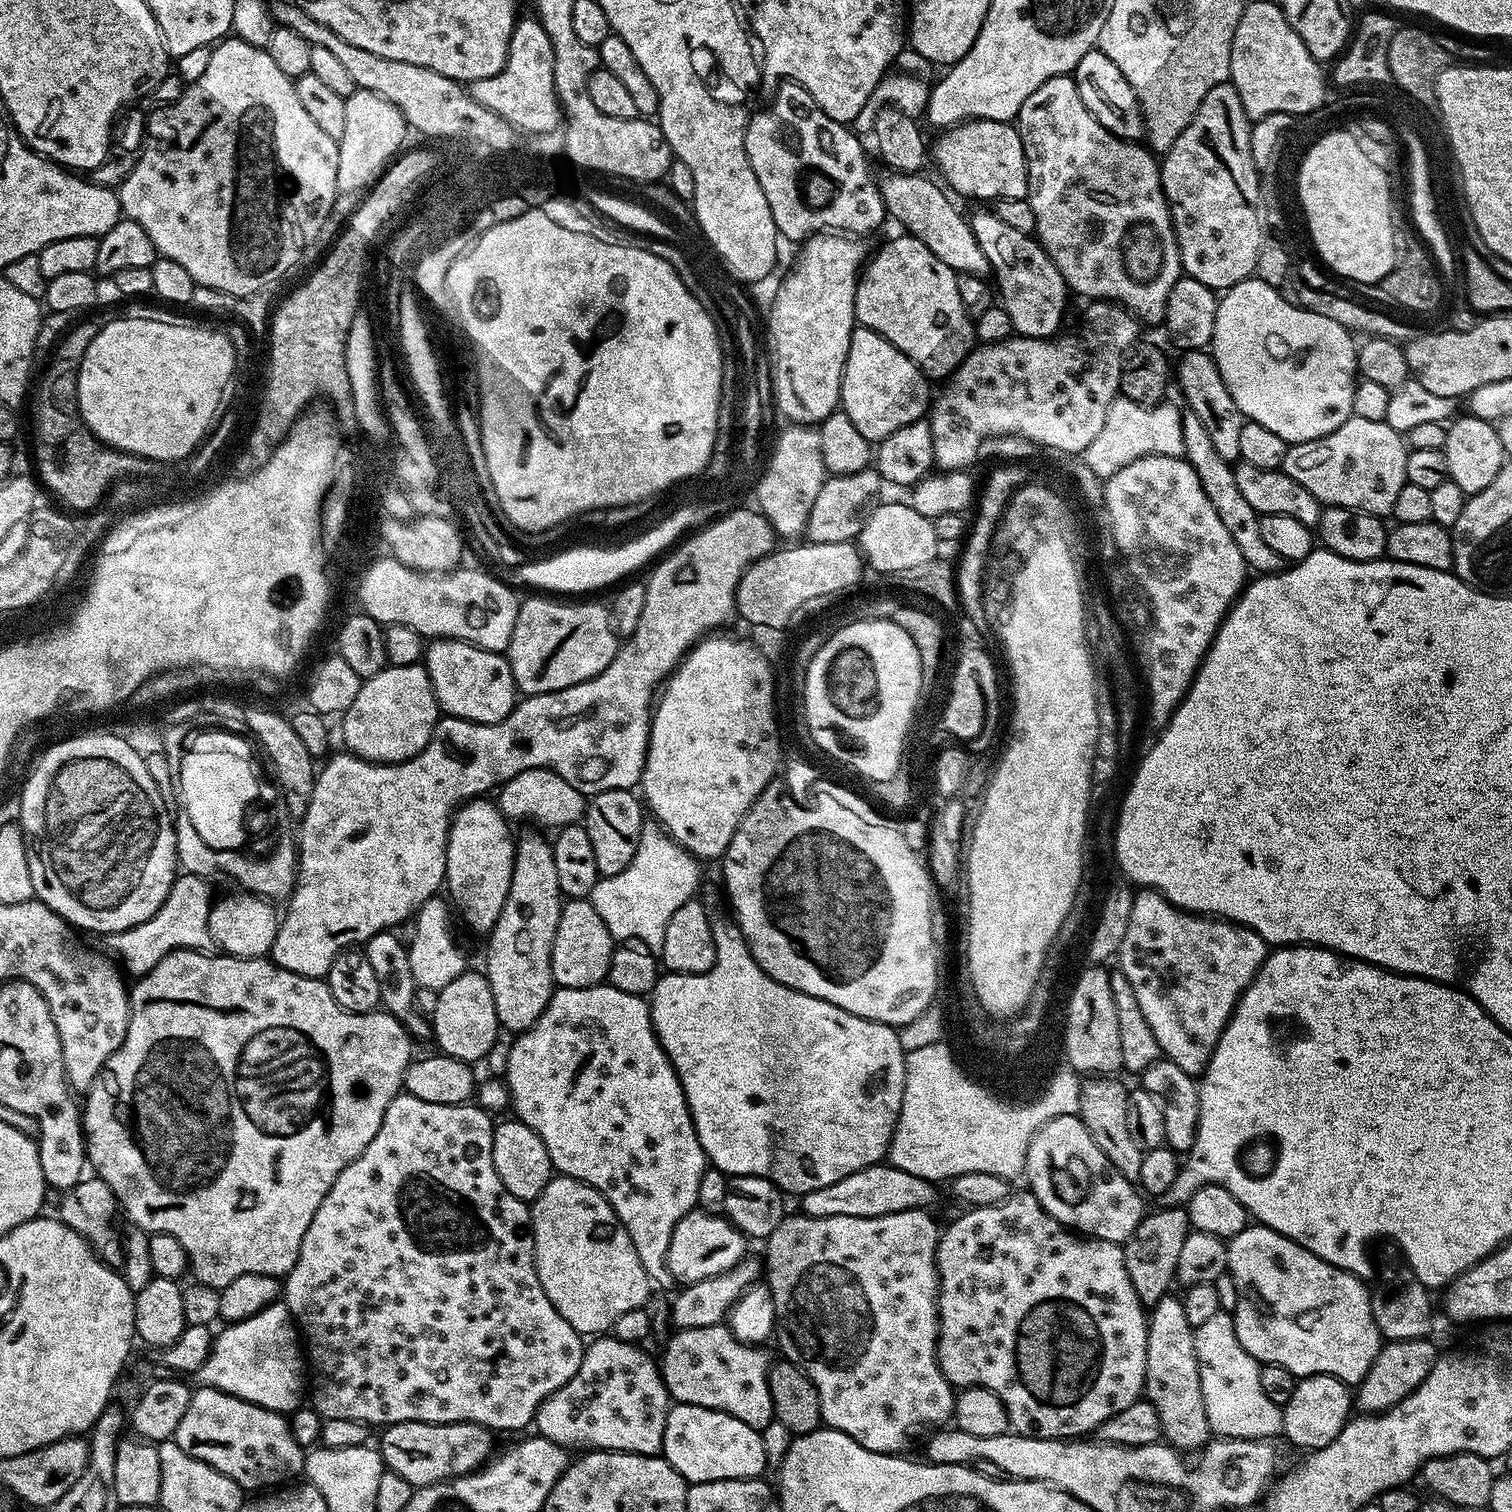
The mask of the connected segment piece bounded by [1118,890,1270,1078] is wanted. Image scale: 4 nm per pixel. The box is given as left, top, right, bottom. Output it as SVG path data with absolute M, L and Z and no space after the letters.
M1140 890L1135 893L1130 906L1130 922L1118 953L1118 970L1134 989L1134 998L1138 998L1138 1007L1150 1030L1154 1030L1154 1038L1158 1038L1163 1059L1174 1062L1174 1066L1196 1078L1208 1065L1240 996L1256 977L1256 971L1264 965L1269 951L1270 945L1244 924L1233 924L1230 920L1207 914L1183 912L1161 892Z

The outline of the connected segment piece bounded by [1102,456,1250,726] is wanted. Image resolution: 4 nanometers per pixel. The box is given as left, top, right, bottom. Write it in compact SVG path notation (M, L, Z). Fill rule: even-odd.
M1183 456L1138 458L1107 477L1103 490L1102 508L1109 514L1108 526L1112 528L1116 551L1128 559L1127 574L1144 591L1142 596L1150 613L1150 631L1146 636L1148 712L1157 726L1163 726L1188 692L1220 623L1244 591L1250 569L1242 558L1242 550L1238 550L1234 538L1222 526L1222 518L1210 506L1210 498L1206 498L1194 466Z

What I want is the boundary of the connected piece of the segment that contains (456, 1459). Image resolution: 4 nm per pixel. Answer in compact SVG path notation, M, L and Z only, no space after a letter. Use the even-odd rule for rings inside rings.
M398 1422L383 1429L378 1443L385 1469L410 1482L416 1488L468 1476L483 1468L493 1455L492 1436L481 1424L431 1424L430 1422Z

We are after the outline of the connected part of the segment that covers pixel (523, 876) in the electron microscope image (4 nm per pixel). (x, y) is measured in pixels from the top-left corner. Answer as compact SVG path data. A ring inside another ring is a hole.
M528 832L521 840L519 838L515 841L513 876L510 882L509 894L506 896L505 905L502 906L497 924L494 925L491 932L486 936L486 941L488 941L488 953L485 954L484 965L482 965L482 971L490 982L490 994L494 994L494 1014L498 1014L498 1022L505 1033L512 1032L511 1034L519 1034L525 1032L530 1026L534 1026L534 1022L538 1022L538 1018L543 1014L546 1010L546 1006L550 1002L554 991L554 981L552 978L552 943L554 942L554 934L558 930L558 918L560 917L561 907L562 893L558 886L558 869L554 866L554 850L552 849L549 837L539 836L536 832Z

